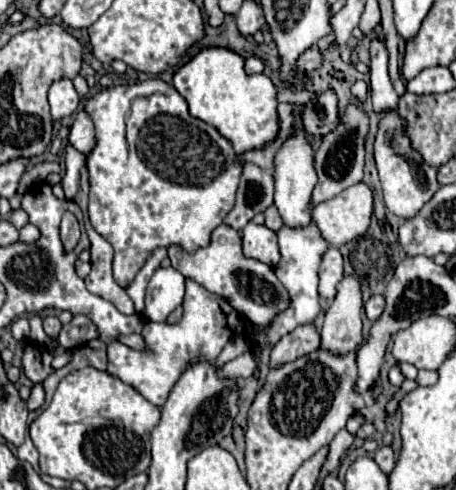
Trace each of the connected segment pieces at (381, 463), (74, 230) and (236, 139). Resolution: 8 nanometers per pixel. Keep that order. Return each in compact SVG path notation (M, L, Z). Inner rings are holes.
M379 446L373 454L373 460L377 462L377 466L385 472L385 474L391 474L391 470L395 468L395 454L393 454L393 448L391 446Z
M65 212L65 214L63 214L63 222L61 222L61 240L63 240L67 252L77 246L79 236L81 236L81 232L79 232L79 222L77 222L77 218L75 218L71 212Z
M203 48L175 72L173 86L187 100L189 112L195 118L215 126L233 144L237 154L261 148L277 136L277 88L265 74L249 76L245 72L245 60L229 48Z

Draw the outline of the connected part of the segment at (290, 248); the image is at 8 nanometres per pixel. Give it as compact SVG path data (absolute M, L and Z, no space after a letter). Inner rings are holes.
M311 222L309 226L305 226L303 230L291 230L291 226L283 226L279 232L279 252L281 252L281 260L279 260L279 272L275 268L277 278L281 280L281 284L287 288L289 296L291 296L291 306L281 312L271 328L263 334L263 336L255 336L253 326L247 324L247 336L249 340L261 340L263 344L275 344L281 336L289 334L291 330L295 330L301 324L313 322L319 314L319 294L317 294L317 286L319 286L319 262L323 260L323 254L327 252L327 240L319 234L319 230L315 230L315 224Z

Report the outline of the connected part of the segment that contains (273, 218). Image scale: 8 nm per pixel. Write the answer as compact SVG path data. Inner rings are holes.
M275 204L269 206L269 208L265 210L265 226L277 232L277 230L281 228L281 224L283 224L283 222L281 222L281 218L279 218L279 212L275 210Z

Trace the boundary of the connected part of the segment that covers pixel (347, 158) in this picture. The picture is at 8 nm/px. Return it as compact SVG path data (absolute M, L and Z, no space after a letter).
M353 102L345 108L345 114L339 114L339 122L331 134L325 134L317 152L315 152L315 170L319 176L319 182L313 190L313 204L325 202L329 198L335 198L345 188L357 184L363 178L363 166L365 166L365 140L369 134L369 116L361 108L359 102Z

